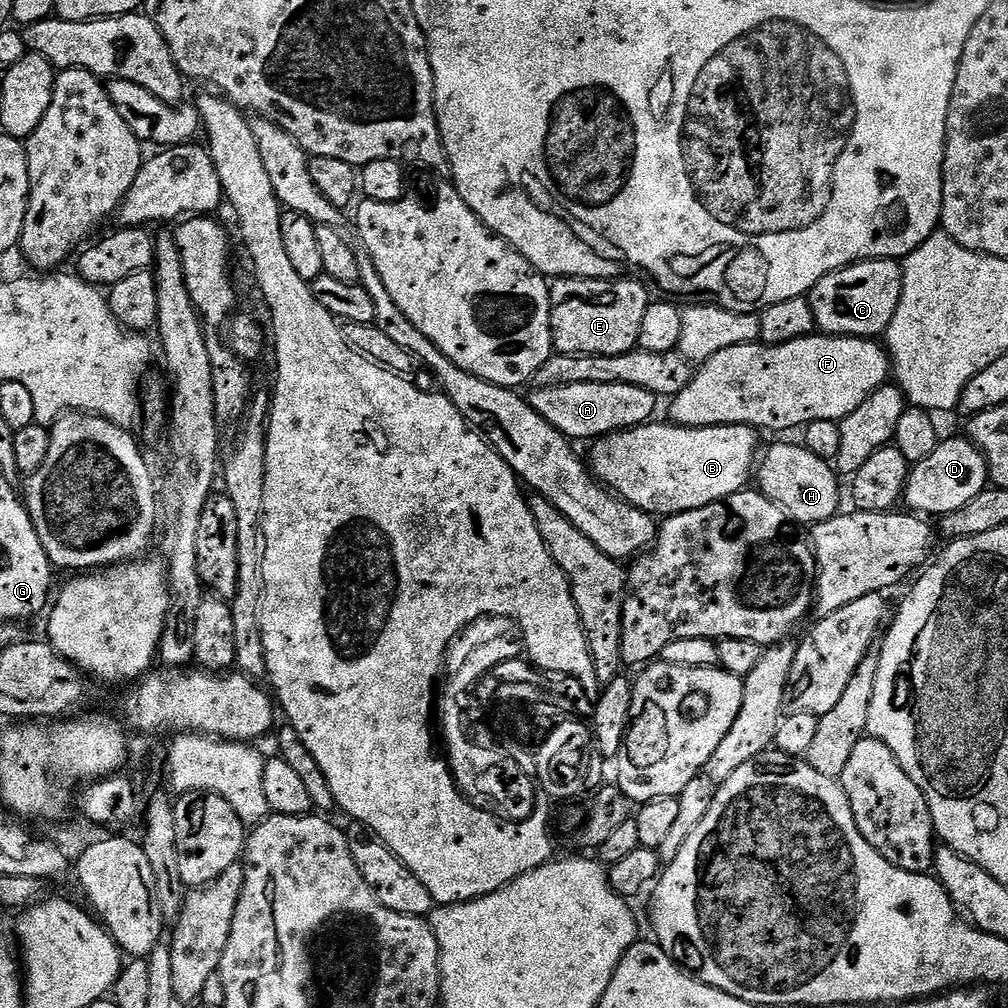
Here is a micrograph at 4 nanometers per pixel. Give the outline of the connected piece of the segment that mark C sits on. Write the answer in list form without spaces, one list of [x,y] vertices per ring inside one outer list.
[[[861,260],[858,264],[850,264],[840,269],[839,272],[831,272],[812,287],[808,296],[810,306],[814,310],[817,329],[825,336],[883,337],[894,318],[894,310],[898,310],[898,302],[902,298],[903,277],[903,267],[894,260]]]

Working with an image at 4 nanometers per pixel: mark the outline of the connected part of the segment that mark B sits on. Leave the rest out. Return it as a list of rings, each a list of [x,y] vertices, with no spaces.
[[[649,422],[640,424],[637,428],[624,428],[621,432],[611,432],[609,436],[601,436],[591,445],[592,464],[590,460],[590,471],[593,476],[597,477],[601,485],[607,486],[619,499],[626,500],[636,508],[641,508],[643,512],[651,512],[653,517],[663,518],[682,514],[686,510],[698,510],[702,506],[710,506],[719,500],[725,500],[730,494],[743,492],[749,487],[748,479],[753,479],[754,469],[758,464],[758,452],[756,456],[756,447],[759,446],[760,440],[757,429],[752,428],[749,424],[723,424],[722,426],[710,426],[709,428],[683,428],[680,424],[665,422],[665,424],[656,424]]]

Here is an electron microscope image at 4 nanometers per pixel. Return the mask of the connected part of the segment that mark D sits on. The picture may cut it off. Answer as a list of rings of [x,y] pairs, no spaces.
[[[944,438],[934,450],[934,454],[930,454],[930,458],[922,458],[922,462],[911,465],[904,487],[903,503],[909,504],[907,507],[913,513],[939,518],[954,510],[962,510],[966,502],[971,502],[983,488],[989,487],[989,484],[988,463],[984,461],[984,455],[979,448],[967,438]]]

